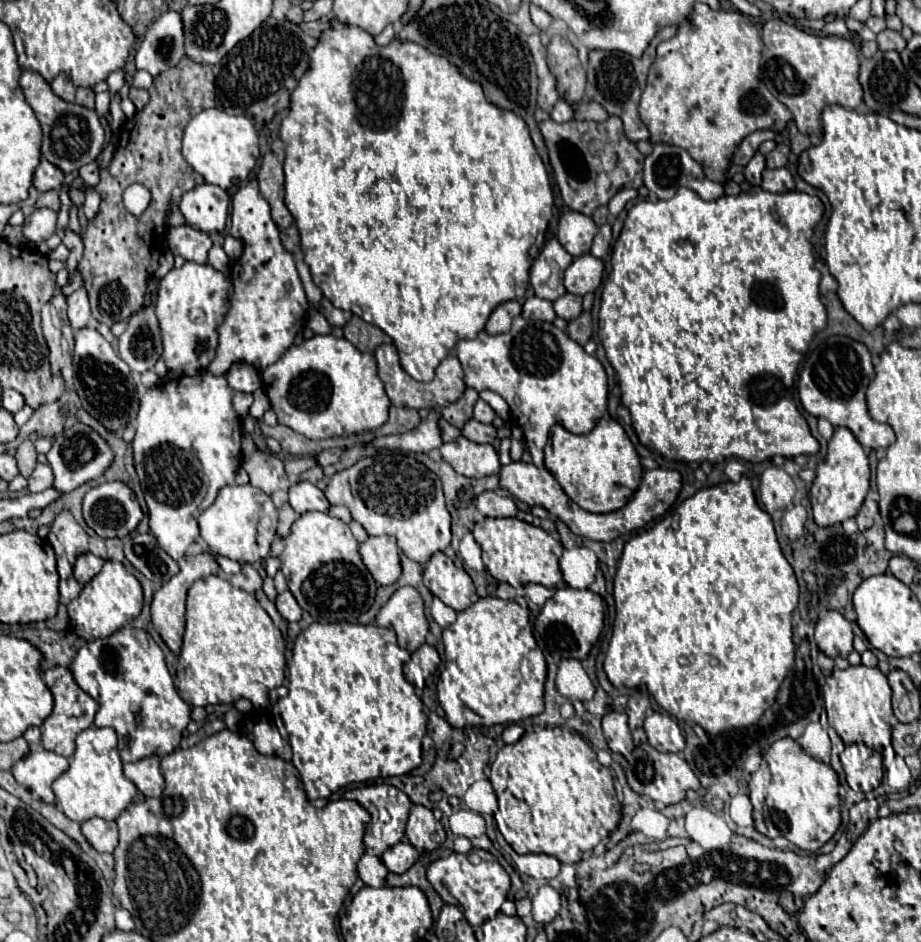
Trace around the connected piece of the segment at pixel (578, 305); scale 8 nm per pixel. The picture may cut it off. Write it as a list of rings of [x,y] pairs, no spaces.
[[[566,293],[566,295],[562,295],[560,299],[554,301],[554,311],[556,311],[558,317],[570,321],[570,319],[578,317],[580,311],[582,311],[582,297]]]

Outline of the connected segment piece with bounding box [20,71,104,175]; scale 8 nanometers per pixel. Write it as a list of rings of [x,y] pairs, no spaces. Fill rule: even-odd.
[[[22,71],[20,87],[26,97],[26,103],[34,109],[34,113],[42,125],[42,133],[44,133],[42,157],[44,159],[48,159],[60,171],[64,171],[64,175],[78,171],[82,165],[96,161],[96,157],[104,149],[104,129],[102,129],[102,125],[98,121],[98,113],[94,109],[86,109],[76,103],[66,103],[66,101],[58,99],[50,91],[50,85],[40,75],[34,75],[32,71]]]

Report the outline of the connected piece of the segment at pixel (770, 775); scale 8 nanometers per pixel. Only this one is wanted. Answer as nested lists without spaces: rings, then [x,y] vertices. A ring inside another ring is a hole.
[[[790,737],[774,741],[756,773],[750,779],[750,799],[754,803],[756,829],[766,827],[766,837],[786,837],[804,851],[816,851],[840,827],[840,797],[836,771],[806,755]]]

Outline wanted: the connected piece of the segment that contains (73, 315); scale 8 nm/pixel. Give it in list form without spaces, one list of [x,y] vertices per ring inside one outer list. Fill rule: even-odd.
[[[80,287],[68,297],[68,319],[74,331],[84,329],[92,319],[90,319],[90,305],[88,305],[88,295],[86,289]]]

